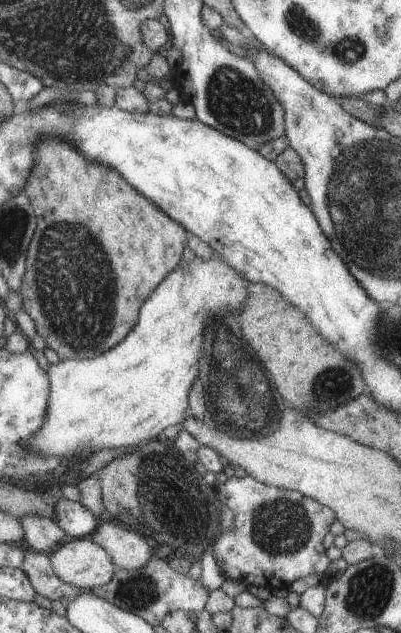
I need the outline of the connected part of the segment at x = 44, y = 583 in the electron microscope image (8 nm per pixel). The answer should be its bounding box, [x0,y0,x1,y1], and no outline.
[21,548,80,602]

